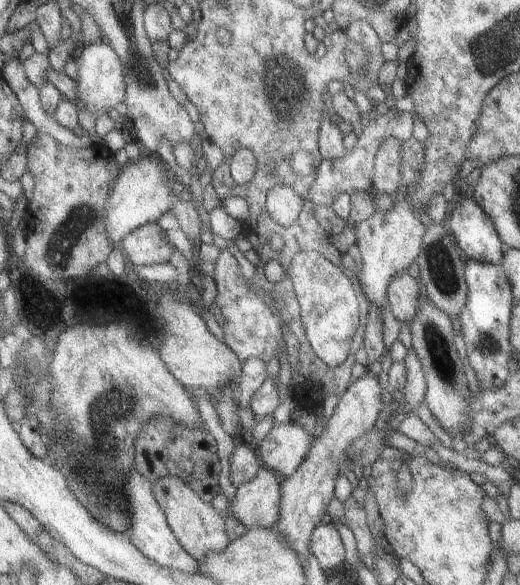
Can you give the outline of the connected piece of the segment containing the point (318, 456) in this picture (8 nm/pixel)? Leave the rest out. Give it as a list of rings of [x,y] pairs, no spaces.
[[[368,369],[363,377],[354,379],[339,397],[338,405],[328,421],[328,427],[321,429],[314,436],[315,442],[312,442],[311,449],[299,469],[290,478],[283,480],[282,506],[279,510],[279,521],[275,525],[286,537],[290,547],[298,553],[298,559],[303,567],[311,553],[311,535],[315,527],[321,523],[323,515],[327,513],[326,508],[333,494],[339,490],[339,465],[342,461],[351,461],[347,455],[348,445],[374,428],[378,413],[384,408],[386,407],[382,402],[382,386],[378,382],[378,377],[373,376]]]

